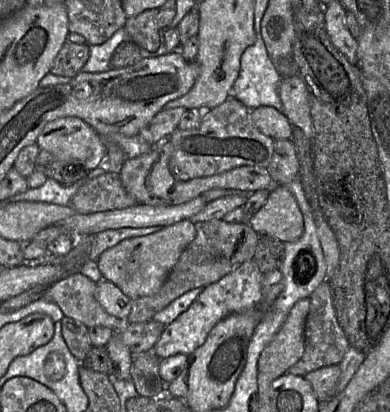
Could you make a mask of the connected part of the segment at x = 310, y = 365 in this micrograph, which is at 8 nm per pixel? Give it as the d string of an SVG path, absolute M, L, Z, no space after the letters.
M325 281L319 284L309 298L311 303L304 329L304 353L301 359L288 370L288 373L297 376L305 376L322 367L339 365L350 347L337 320L332 291L328 282Z

